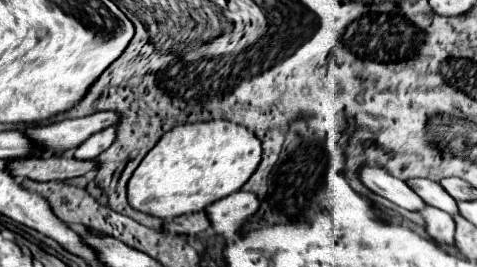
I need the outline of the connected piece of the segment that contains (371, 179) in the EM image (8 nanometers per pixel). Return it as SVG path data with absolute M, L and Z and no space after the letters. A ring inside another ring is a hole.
M364 163L358 171L358 177L370 191L390 199L392 203L408 211L418 211L424 207L424 201L402 179L396 179L390 171L386 171L378 163Z

